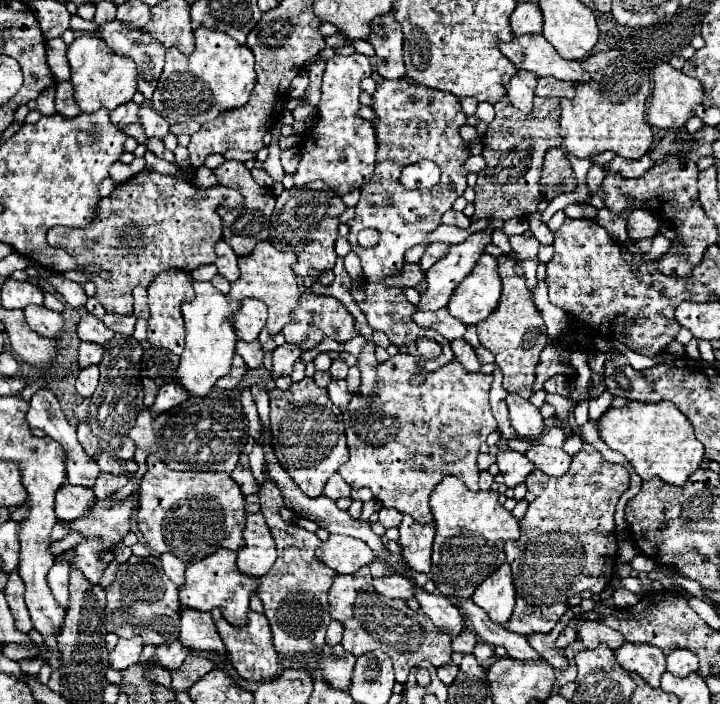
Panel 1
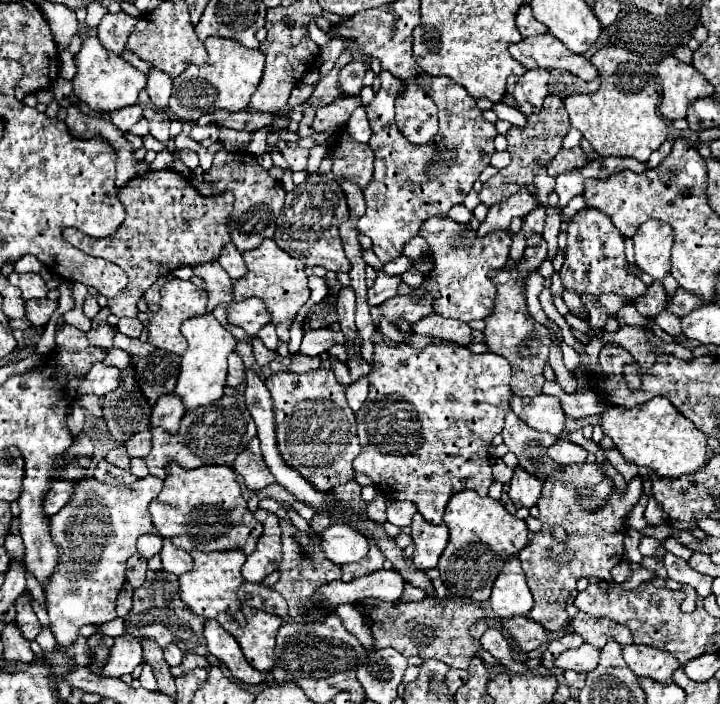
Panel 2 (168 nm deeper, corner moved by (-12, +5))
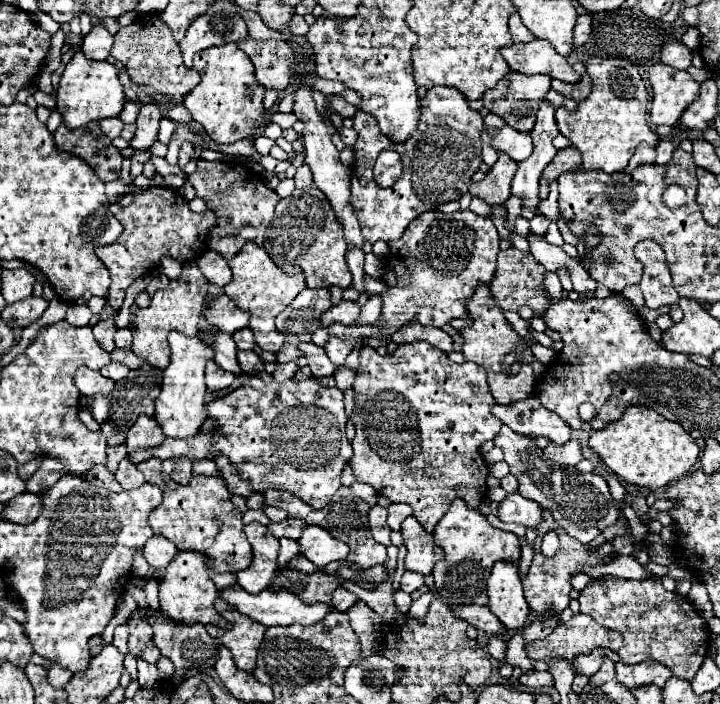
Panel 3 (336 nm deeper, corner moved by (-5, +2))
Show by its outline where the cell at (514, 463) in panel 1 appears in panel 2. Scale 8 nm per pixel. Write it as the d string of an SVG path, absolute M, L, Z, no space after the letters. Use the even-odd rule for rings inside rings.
M522 466L514 468L514 476L510 480L510 488L508 488L508 496L512 502L522 502L522 506L530 508L538 502L540 498L540 490L542 490L540 478L536 478L534 474L526 472Z

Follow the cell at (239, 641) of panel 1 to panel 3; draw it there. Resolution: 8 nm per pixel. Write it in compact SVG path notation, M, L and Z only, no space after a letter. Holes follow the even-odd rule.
M231 613L231 629L215 631L215 637L231 651L235 665L243 671L253 671L255 659L257 659L257 649L263 641L265 625L241 615L241 613Z

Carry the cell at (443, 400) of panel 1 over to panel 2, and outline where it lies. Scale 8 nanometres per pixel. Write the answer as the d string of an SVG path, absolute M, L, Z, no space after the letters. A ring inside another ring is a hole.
M376 344L370 392L356 412L362 452L354 458L354 472L366 474L392 500L410 500L432 524L442 522L446 502L452 494L476 490L480 496L486 496L492 484L488 444L494 434L502 432L504 414L510 410L510 376L508 360L492 352L474 354L464 346L446 344L430 344L424 350L414 350L406 344Z

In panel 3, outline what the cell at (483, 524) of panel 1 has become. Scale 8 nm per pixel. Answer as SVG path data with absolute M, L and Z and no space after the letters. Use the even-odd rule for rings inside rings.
M453 501L449 511L437 523L433 531L437 547L445 551L445 559L435 565L433 581L435 593L443 597L449 605L487 605L487 579L489 571L497 561L517 563L521 557L519 537L513 533L505 533L493 529L485 515L469 509L463 501Z

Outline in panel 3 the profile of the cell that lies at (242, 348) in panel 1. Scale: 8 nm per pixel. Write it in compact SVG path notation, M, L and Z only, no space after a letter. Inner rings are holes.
M237 351L237 361L239 361L239 367L243 369L243 373L255 373L255 371L263 369L261 359L253 351Z

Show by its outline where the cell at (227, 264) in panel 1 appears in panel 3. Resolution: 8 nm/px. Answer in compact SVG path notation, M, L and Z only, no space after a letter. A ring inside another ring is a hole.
M205 251L199 261L197 261L201 273L207 277L209 283L217 285L217 287L223 287L225 283L231 281L231 269L227 265L227 261L219 255L219 253L213 253L213 251Z

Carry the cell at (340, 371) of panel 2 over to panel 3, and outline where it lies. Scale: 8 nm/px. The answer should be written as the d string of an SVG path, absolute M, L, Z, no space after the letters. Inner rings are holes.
M303 341L297 347L303 353L303 357L307 357L307 365L309 365L313 377L321 379L321 377L333 375L335 365L329 361L329 357L325 355L325 351L321 347L317 347L313 343L303 343Z

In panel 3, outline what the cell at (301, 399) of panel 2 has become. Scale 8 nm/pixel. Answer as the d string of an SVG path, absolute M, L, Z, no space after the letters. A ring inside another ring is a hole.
M315 379L307 381L289 381L289 383L265 383L265 381L247 381L239 385L229 395L215 399L205 405L207 407L207 419L213 421L211 431L201 431L195 437L189 439L165 439L157 449L141 449L137 457L133 457L133 463L141 463L145 459L157 457L157 459L179 459L187 457L191 461L211 459L215 455L225 455L239 471L241 479L251 483L253 493L265 493L267 489L279 489L287 491L313 509L325 507L331 497L341 487L339 475L343 467L349 463L353 449L345 435L347 417L343 411L343 393L333 387L321 387Z

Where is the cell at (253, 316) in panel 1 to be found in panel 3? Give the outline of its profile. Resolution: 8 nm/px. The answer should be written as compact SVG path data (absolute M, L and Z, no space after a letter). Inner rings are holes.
M225 293L207 303L205 319L209 325L225 333L233 333L235 329L243 329L249 325L249 313L237 309L237 305L233 305L233 301Z

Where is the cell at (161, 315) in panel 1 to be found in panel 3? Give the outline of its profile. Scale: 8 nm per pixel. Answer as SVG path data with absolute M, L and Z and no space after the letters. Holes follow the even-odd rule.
M185 261L183 271L177 279L169 281L165 289L159 289L151 297L151 305L147 309L137 309L135 315L131 315L133 325L133 353L141 357L145 363L149 363L153 369L165 369L169 365L171 349L167 345L169 331L179 331L187 337L193 337L199 333L199 317L203 311L207 295L207 281L201 275L195 261Z

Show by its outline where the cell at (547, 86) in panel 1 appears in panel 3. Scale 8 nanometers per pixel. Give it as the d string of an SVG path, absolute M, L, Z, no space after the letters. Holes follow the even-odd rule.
M575 63L573 69L581 75L581 80L578 83L561 83L561 81L553 79L553 81L551 81L551 87L557 89L561 95L579 102L586 99L589 93L591 93L592 82L589 75L587 75L587 71L585 71L585 65L583 65L583 63Z

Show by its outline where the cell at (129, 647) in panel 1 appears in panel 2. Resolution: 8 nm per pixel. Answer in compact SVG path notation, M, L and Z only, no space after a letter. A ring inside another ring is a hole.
M124 634L114 640L110 658L108 658L102 674L118 678L122 674L130 674L142 662L144 662L142 642L138 638L132 638L130 634Z

